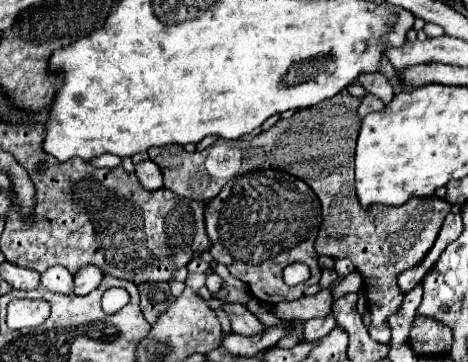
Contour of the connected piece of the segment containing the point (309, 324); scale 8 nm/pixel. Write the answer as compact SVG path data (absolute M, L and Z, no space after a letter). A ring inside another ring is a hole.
M332 314L324 316L324 318L312 318L304 322L304 340L320 340L322 336L326 336L328 332L332 332L336 328L336 318Z

